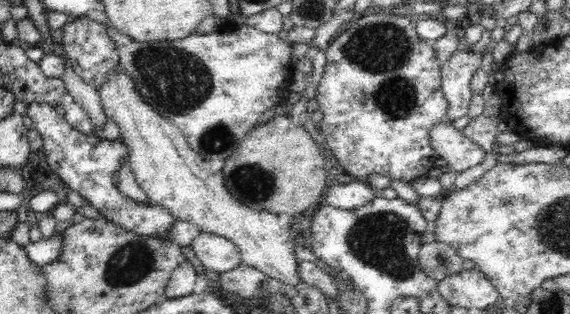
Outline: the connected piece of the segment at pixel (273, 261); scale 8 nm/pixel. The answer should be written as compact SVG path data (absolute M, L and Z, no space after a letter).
M121 66L110 71L108 80L99 86L98 91L99 100L103 105L103 113L119 127L120 134L122 134L121 140L129 149L130 168L135 175L136 182L143 189L151 204L161 205L169 210L175 221L191 222L199 226L201 232L216 234L234 242L239 248L242 264L256 268L267 276L289 284L289 286L299 288L303 285L301 277L299 277L299 259L297 259L293 248L290 225L281 227L279 215L266 210L255 210L236 199L226 189L222 171L213 170L211 162L205 160L188 145L187 139L177 126L168 118L163 118L139 96L137 89L133 86L133 79L125 73Z

